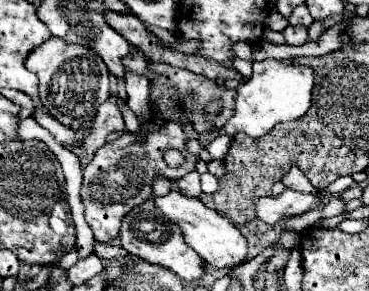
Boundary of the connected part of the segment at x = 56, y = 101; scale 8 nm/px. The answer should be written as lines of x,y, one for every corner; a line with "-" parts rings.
51,37
29,53
25,67
39,77
43,107
63,125
73,125
75,129
87,127
95,119
97,107
109,97
109,71
101,57
83,45
67,45
63,39

